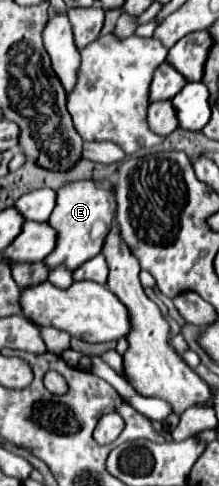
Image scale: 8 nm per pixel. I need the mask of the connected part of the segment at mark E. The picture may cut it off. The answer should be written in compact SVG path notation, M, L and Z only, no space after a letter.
M76 181L68 183L58 191L56 197L56 207L48 219L48 225L56 231L56 247L54 251L44 259L48 269L66 265L68 271L78 269L82 263L92 259L94 255L100 253L104 237L110 231L110 225L114 221L112 205L110 205L110 195L112 191L98 189L94 181Z

